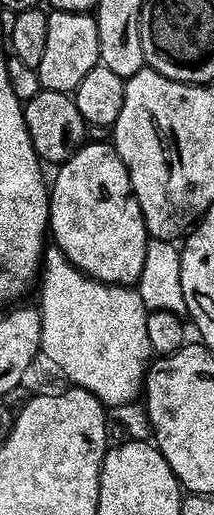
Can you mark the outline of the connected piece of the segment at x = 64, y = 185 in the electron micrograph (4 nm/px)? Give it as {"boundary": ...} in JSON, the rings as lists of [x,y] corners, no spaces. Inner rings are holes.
{"boundary":[[[87,141],[71,156],[67,162],[57,167],[58,175],[54,178],[54,186],[49,187],[50,225],[49,233],[56,241],[57,249],[74,265],[90,278],[98,282],[107,282],[113,286],[133,287],[138,281],[146,259],[146,243],[148,235],[144,216],[140,212],[140,204],[134,195],[134,189],[128,176],[128,168],[124,168],[124,160],[114,150],[109,141]]]}

